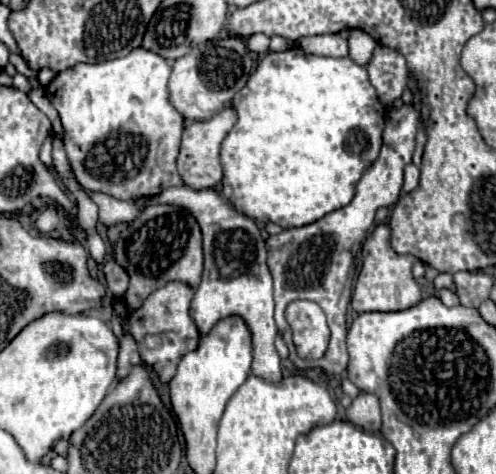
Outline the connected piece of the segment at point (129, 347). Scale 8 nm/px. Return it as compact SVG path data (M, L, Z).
M124 330L122 338L120 338L120 358L118 358L118 378L126 376L130 372L132 366L140 364L140 354L138 354L138 346L136 346L136 340L134 336Z

